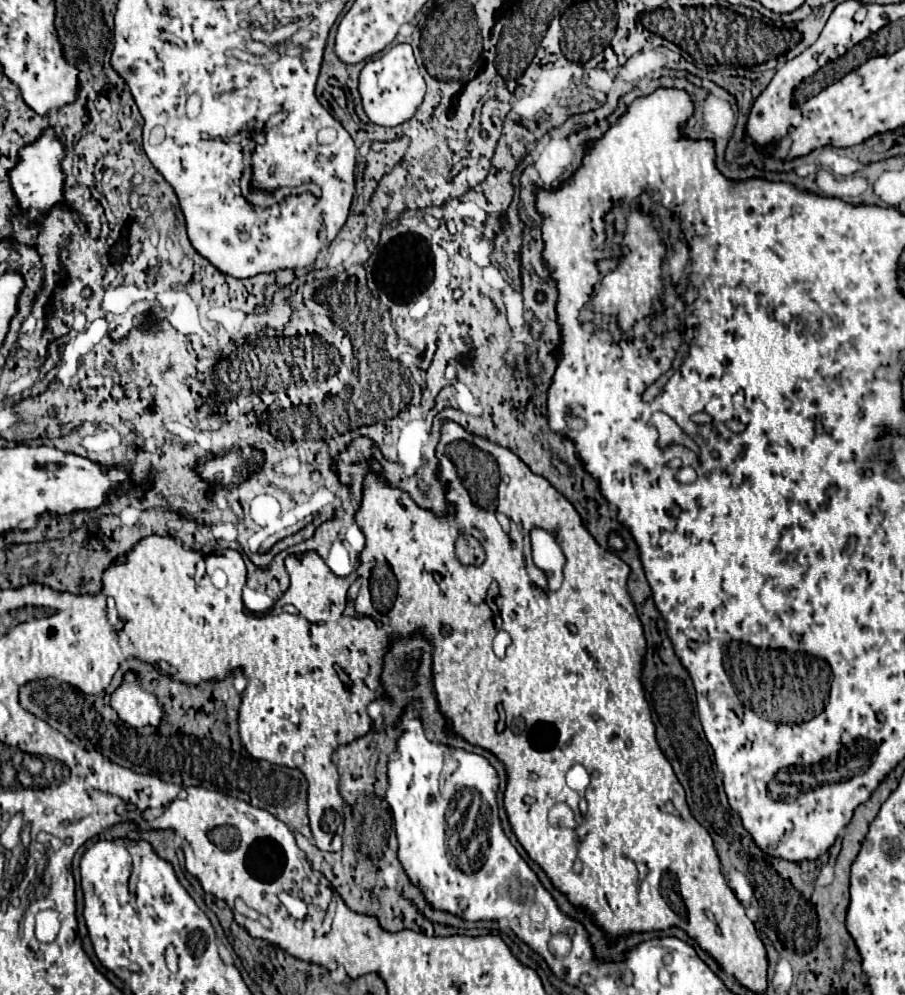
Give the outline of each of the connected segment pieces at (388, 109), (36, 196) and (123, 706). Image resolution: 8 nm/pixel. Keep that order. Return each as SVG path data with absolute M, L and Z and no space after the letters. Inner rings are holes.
M397 44L381 57L369 60L359 76L358 90L363 109L374 124L394 127L411 120L425 96L425 80L419 76L419 66L409 44Z
M47 126L35 142L19 150L15 166L9 168L7 172L9 186L17 200L15 218L25 218L29 220L29 224L41 224L41 220L59 204L65 210L73 210L73 206L65 200L65 176L61 170L63 156L65 156L65 144L61 138L61 130L57 130L55 126ZM29 212L33 212L33 216L29 216Z
M127 674L123 684L113 692L111 706L117 710L119 716L132 728L138 729L147 725L158 726L163 716L155 694L145 692L135 674Z

